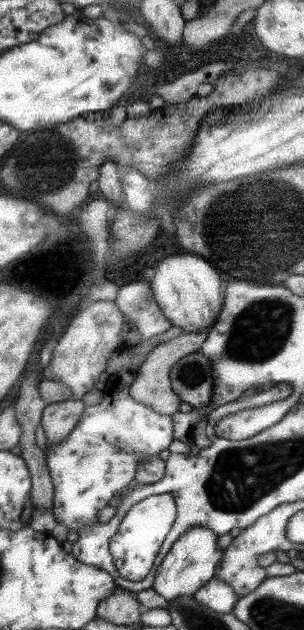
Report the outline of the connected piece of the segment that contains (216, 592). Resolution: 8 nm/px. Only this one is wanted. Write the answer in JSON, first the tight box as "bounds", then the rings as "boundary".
{"bounds":[193,576,239,614],"boundary":[[[217,576],[197,590],[193,597],[201,605],[223,614],[231,613],[239,600],[233,587],[227,585],[225,581],[221,581]]]}

